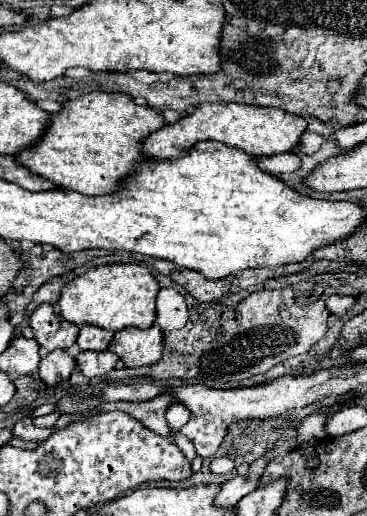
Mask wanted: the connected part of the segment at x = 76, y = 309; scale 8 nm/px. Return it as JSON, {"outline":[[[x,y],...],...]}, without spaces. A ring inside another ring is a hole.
{"outline":[[[106,265],[86,271],[84,275],[76,277],[62,289],[62,297],[58,301],[60,315],[82,325],[98,325],[102,329],[118,331],[126,327],[146,329],[154,325],[156,319],[156,295],[160,291],[158,281],[154,275],[142,265]]]}

